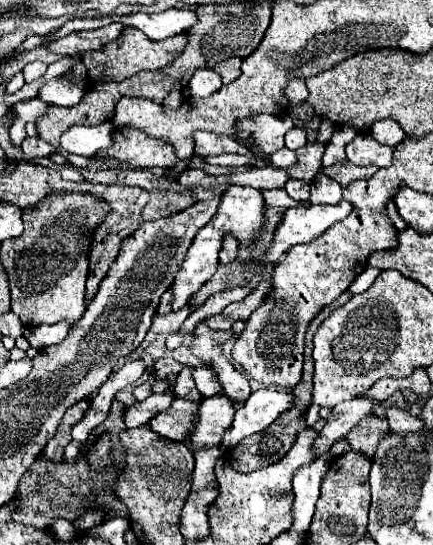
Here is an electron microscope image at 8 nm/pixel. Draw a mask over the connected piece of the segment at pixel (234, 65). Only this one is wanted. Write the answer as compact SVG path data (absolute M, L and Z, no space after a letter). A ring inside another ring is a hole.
M231 57L223 63L217 63L215 65L215 71L223 77L223 85L235 81L239 75L241 75L241 59L239 57Z

